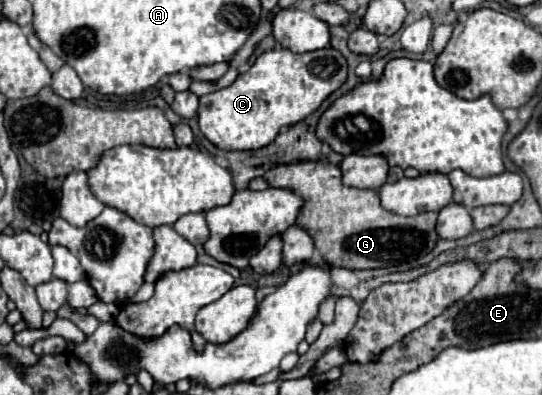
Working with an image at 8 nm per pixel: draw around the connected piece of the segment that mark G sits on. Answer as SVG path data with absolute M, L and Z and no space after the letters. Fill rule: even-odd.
M296 161L288 164L276 165L264 173L264 179L270 187L276 189L290 189L298 197L304 199L304 205L296 217L296 225L302 227L314 241L314 247L322 255L322 259L330 267L348 267L348 269L378 269L400 265L406 261L414 261L426 253L430 253L438 241L436 235L436 217L438 213L420 213L414 217L400 217L386 211L380 205L376 191L372 189L356 189L342 185L342 173L339 165L328 161Z

